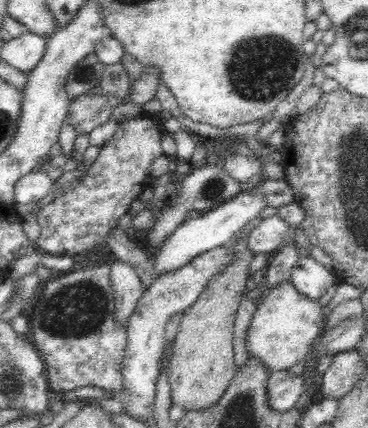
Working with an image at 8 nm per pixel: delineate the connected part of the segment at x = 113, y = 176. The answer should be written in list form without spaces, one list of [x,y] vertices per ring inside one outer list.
[[[141,113],[118,122],[115,133],[100,149],[98,158],[83,175],[53,201],[41,206],[33,216],[41,227],[34,246],[50,255],[76,255],[103,246],[107,234],[116,226],[122,215],[129,213],[130,205],[139,199],[142,190],[150,184],[150,165],[165,155],[160,140],[165,115]]]

